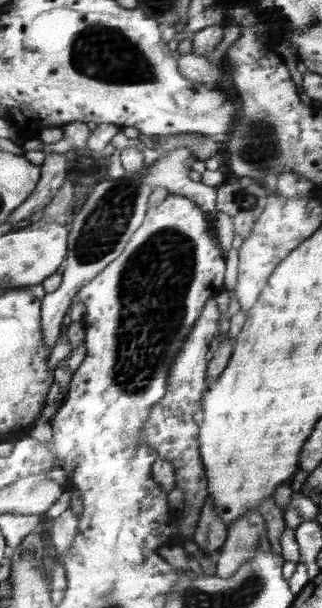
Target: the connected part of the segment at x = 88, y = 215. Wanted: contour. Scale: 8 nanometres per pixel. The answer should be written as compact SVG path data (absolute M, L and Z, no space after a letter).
M174 150L160 156L150 167L142 167L140 171L126 173L123 178L106 180L98 183L90 191L86 202L69 220L71 226L70 253L68 266L63 272L64 283L55 293L47 293L43 299L43 322L46 345L53 351L60 333L65 333L64 320L74 298L112 265L123 253L132 234L136 233L147 215L147 201L154 188L166 188L169 195L183 195L193 202L198 202L207 214L208 219L215 220L217 215L216 200L218 191L215 187L202 182L194 182L188 177L191 165L184 163L190 160L190 150Z

